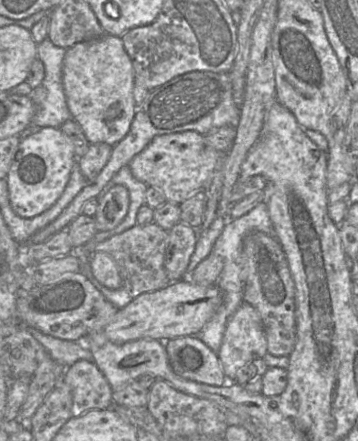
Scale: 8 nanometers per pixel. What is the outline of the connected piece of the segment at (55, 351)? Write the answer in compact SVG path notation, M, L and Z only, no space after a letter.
M21 322L20 324L26 327L30 331L32 336L45 347L50 357L54 361L59 363L61 367L69 367L79 360L92 361L92 352L88 348L86 348L86 346L82 342L62 340L62 339L53 337L51 335L44 334L41 331L35 328L29 327L27 325L24 325Z

